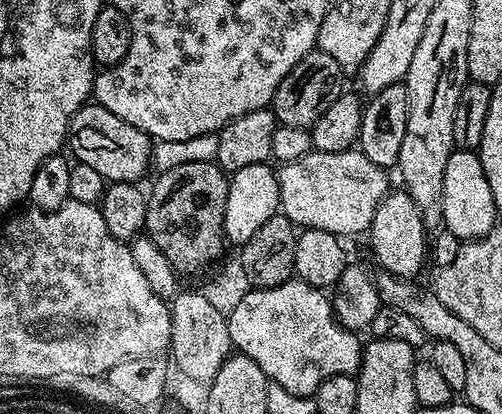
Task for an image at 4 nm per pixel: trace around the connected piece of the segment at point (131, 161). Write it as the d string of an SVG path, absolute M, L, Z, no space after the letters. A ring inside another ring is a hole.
M97 102L83 104L80 111L75 112L70 120L68 148L74 151L73 159L84 166L92 166L96 174L100 174L107 182L133 184L141 181L146 167L152 164L152 140L144 135L136 126L128 126L124 118L116 118L112 110L104 110Z

